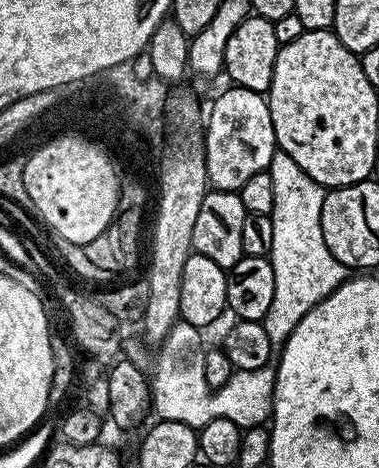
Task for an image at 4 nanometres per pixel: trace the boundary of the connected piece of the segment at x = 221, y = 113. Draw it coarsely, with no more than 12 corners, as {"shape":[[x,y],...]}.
{"shape":[[228,86],[205,115],[207,182],[239,191],[277,144],[258,91]]}

